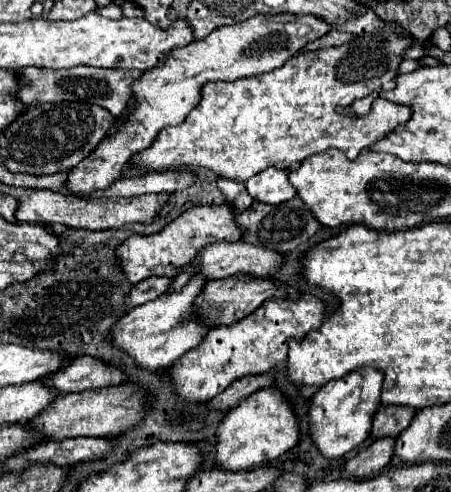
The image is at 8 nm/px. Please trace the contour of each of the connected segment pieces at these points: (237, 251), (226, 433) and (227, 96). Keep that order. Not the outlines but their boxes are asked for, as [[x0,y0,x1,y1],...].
[[168,241,282,293],[214,387,298,471],[132,33,410,183]]

